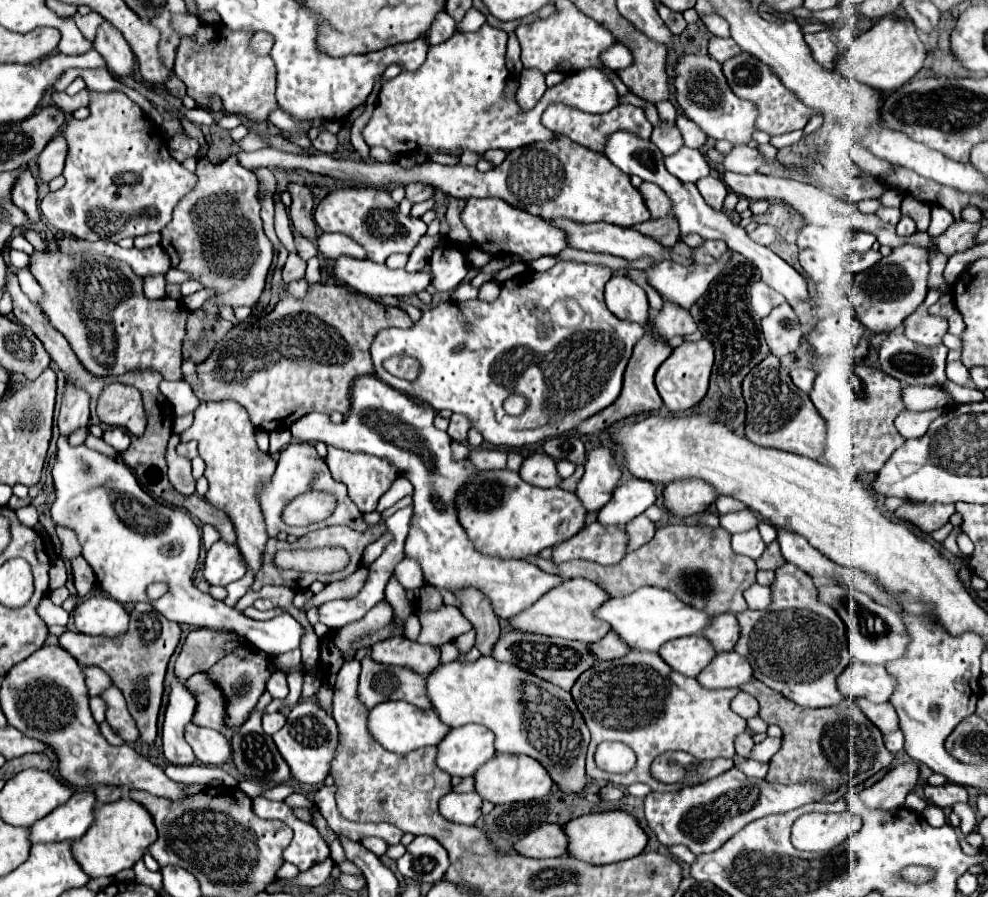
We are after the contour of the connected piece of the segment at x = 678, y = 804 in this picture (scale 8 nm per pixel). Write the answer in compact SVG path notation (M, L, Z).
M731 768L703 784L687 786L679 792L669 794L649 794L645 798L645 818L647 826L655 832L663 846L685 844L695 856L703 852L713 852L721 848L731 836L735 836L749 822L769 816L785 814L803 804L817 802L825 796L825 788L819 784L769 784L765 780L751 780L741 770Z

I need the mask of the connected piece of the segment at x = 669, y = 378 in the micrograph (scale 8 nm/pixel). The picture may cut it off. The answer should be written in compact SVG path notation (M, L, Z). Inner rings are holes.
M701 338L699 342L685 342L673 350L673 354L661 364L655 376L657 390L669 412L689 410L705 398L713 364L715 364L715 350L713 350L713 344L705 338Z

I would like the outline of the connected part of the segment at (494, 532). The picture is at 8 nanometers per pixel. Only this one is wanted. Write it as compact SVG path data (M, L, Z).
M509 468L473 474L455 496L459 524L465 528L475 550L493 558L527 558L575 536L587 518L587 510L573 492L539 488L521 480Z

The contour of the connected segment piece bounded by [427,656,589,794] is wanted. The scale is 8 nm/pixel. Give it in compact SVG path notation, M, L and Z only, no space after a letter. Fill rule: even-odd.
M481 656L473 664L439 664L427 678L427 694L441 722L449 728L467 722L487 726L495 734L497 754L525 754L543 764L553 778L557 790L565 794L581 794L589 784L585 774L585 756L589 744L589 728L569 692L537 680L513 664L501 664L491 656ZM547 704L563 704L563 718L553 714Z

